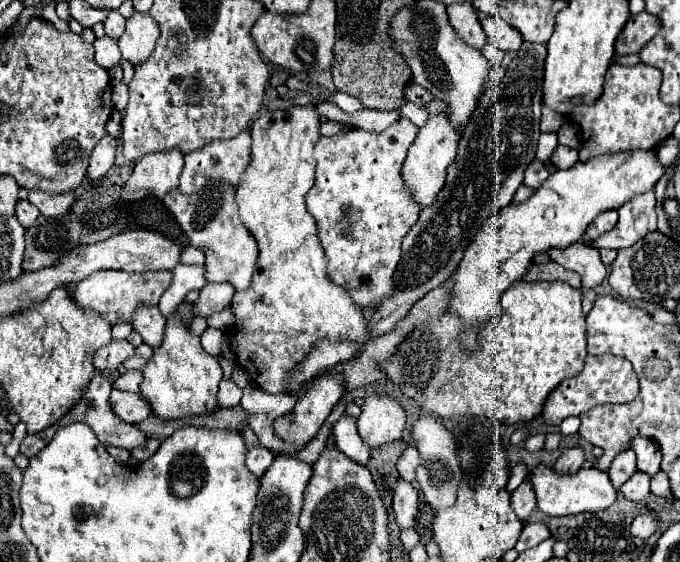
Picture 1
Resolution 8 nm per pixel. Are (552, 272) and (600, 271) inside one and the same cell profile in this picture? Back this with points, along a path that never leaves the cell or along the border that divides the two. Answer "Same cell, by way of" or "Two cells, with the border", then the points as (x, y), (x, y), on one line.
Two cells, with the border (551, 260), (556, 261), (567, 269), (571, 269), (571, 271), (579, 273), (583, 290)

